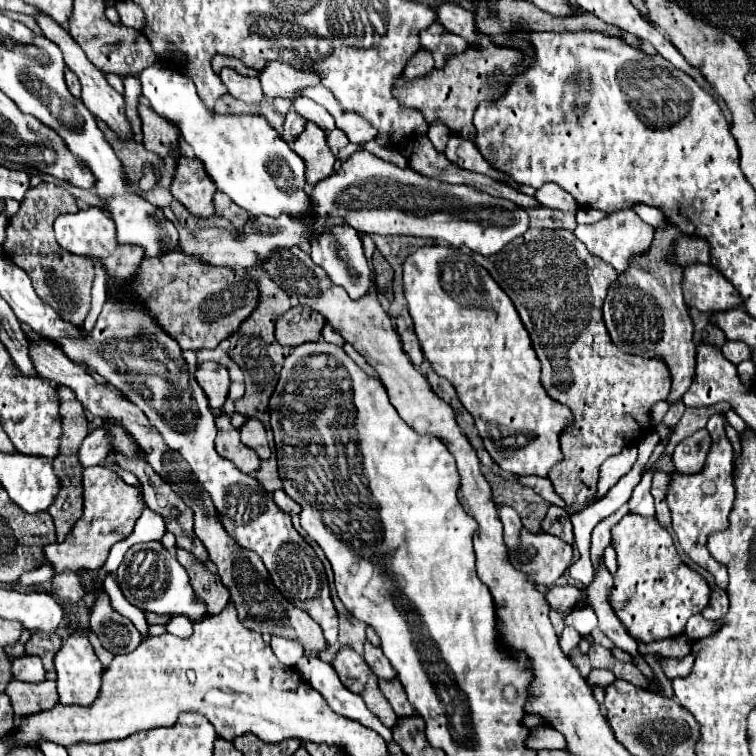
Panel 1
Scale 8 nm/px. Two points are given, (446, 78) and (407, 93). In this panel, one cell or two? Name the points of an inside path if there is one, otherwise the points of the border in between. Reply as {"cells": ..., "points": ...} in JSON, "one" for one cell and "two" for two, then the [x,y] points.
{"cells":"one","points":[[426,85]]}

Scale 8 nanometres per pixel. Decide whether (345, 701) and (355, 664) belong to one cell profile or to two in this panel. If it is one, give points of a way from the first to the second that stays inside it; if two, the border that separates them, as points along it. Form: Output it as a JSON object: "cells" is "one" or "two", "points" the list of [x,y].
{"cells":"two","points":[[330,664],[336,671],[338,678],[342,681],[342,684],[350,692],[360,695],[367,704],[367,707],[380,720]]}

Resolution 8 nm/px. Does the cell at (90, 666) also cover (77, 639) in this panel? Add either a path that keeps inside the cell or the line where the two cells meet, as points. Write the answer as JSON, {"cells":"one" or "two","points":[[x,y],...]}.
{"cells":"one","points":[[83,653]]}

